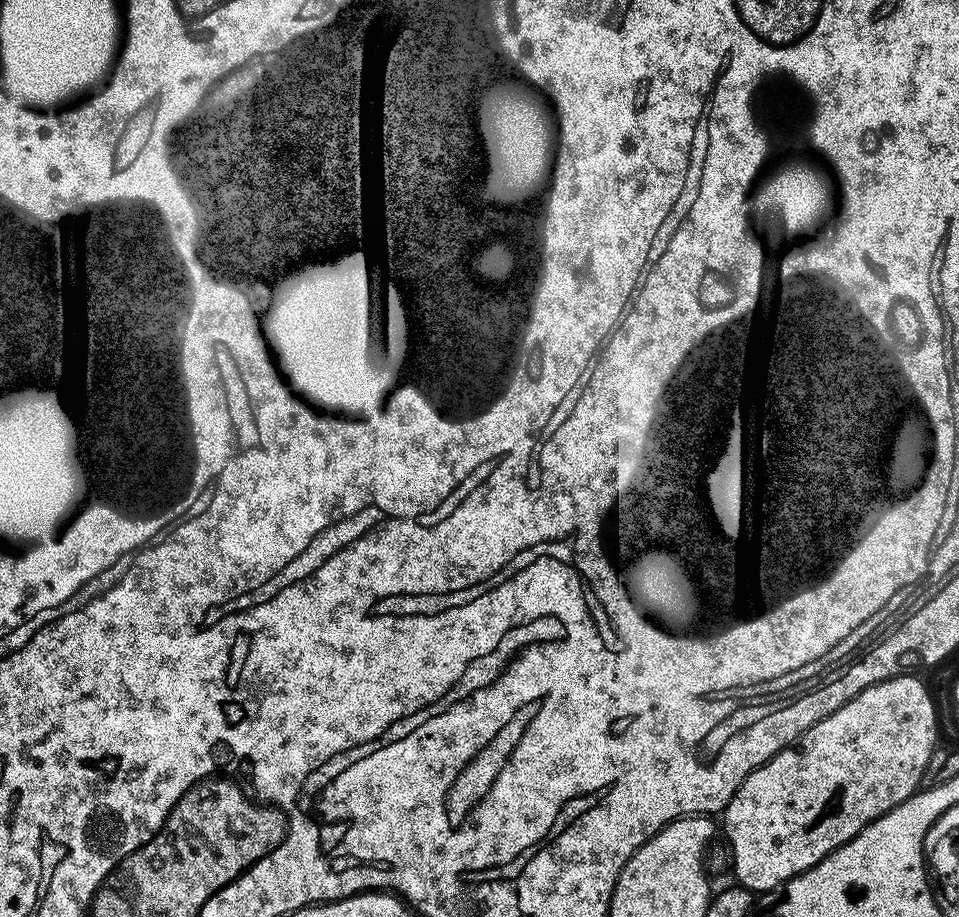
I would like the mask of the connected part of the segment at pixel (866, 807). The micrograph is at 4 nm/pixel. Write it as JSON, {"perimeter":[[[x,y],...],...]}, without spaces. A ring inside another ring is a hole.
{"perimeter":[[[897,674],[890,680],[883,680],[859,692],[850,702],[846,702],[841,708],[834,710],[834,714],[822,718],[814,727],[807,728],[795,744],[783,748],[774,758],[770,758],[762,766],[755,768],[744,779],[742,786],[738,786],[734,798],[722,813],[722,819],[724,819],[722,836],[724,832],[729,846],[732,847],[732,872],[736,875],[735,883],[739,887],[746,888],[753,894],[772,891],[775,893],[777,889],[793,880],[798,874],[810,870],[815,864],[822,862],[822,858],[826,858],[842,845],[851,842],[866,825],[872,824],[879,816],[886,815],[892,808],[898,807],[901,802],[916,795],[924,779],[924,771],[930,762],[932,751],[938,744],[936,741],[936,708],[932,705],[932,696],[928,693],[927,686],[912,676],[904,675]]]}

